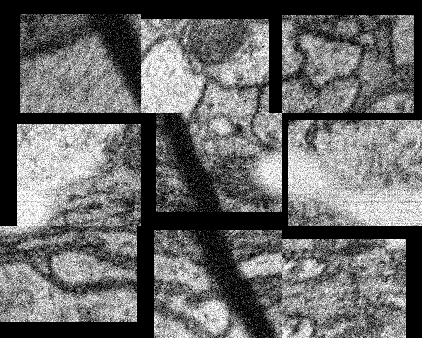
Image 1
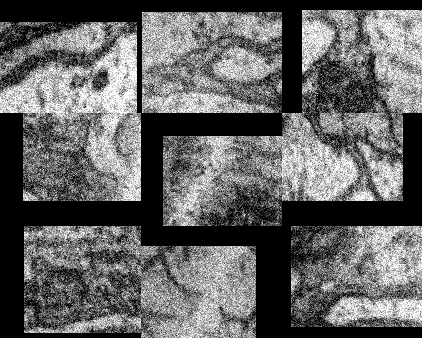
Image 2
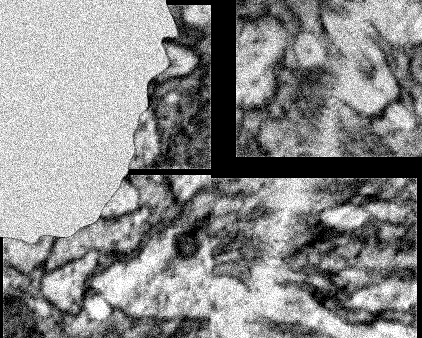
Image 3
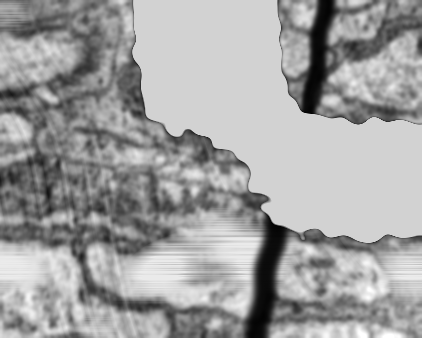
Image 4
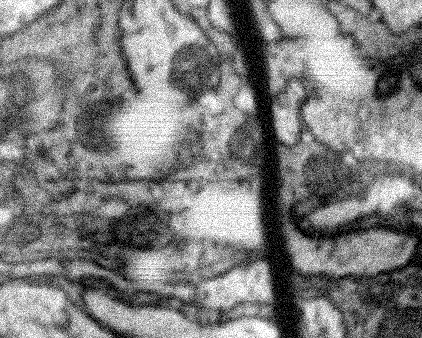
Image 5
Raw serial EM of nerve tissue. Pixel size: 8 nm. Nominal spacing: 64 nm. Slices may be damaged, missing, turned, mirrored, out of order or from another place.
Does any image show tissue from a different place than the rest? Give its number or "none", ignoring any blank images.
none

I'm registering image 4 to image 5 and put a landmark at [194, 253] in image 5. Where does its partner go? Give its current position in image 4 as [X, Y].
[188, 216]

